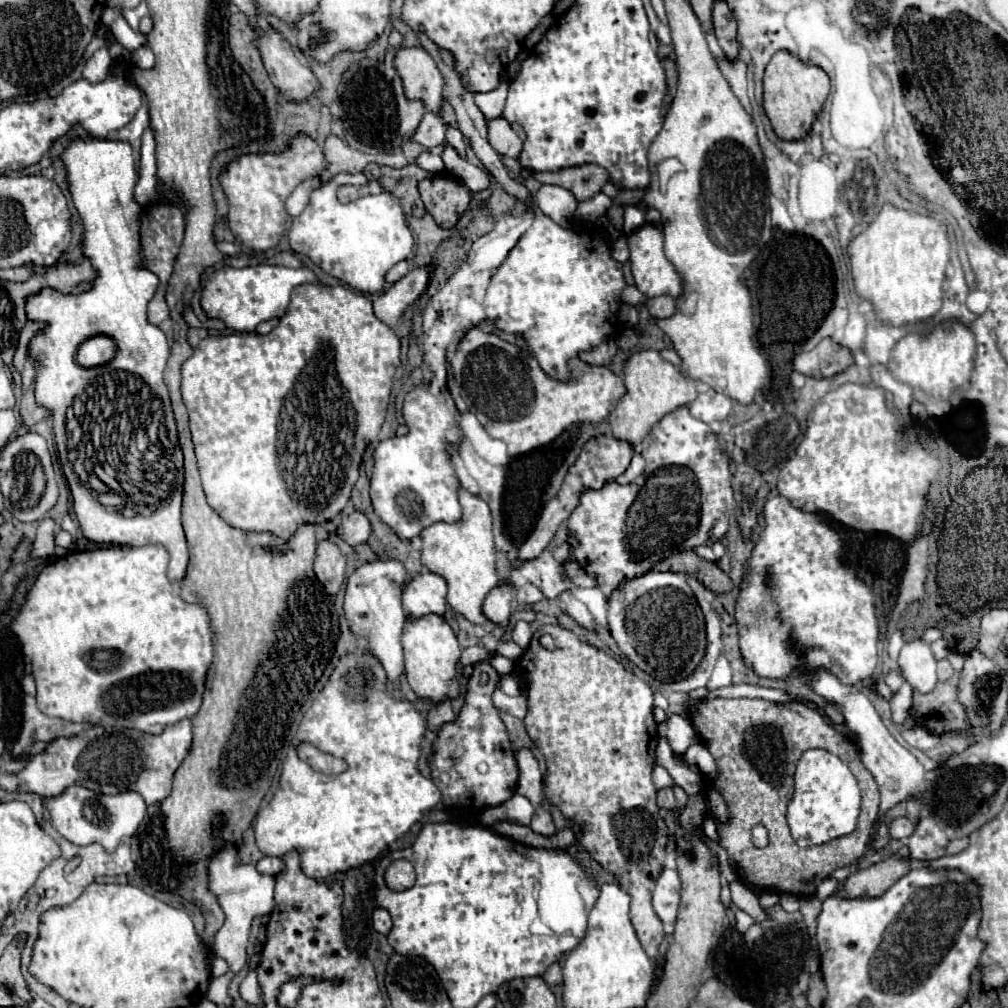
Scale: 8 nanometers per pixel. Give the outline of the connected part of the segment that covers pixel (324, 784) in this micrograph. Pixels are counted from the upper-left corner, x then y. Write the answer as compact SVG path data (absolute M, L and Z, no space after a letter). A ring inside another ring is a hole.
M367 653L341 657L331 679L317 695L299 725L299 731L283 763L279 789L273 801L269 805L263 805L257 813L255 839L263 855L283 857L289 851L297 851L305 875L323 879L337 871L347 871L351 865L373 861L387 845L405 835L425 811L431 811L441 801L441 793L435 783L423 777L417 769L419 743L425 733L425 721L409 701L395 701L387 693L385 679L387 677L375 657ZM301 741L309 741L317 749L345 759L349 769L341 775L323 775L313 771L305 761L297 757L297 745Z

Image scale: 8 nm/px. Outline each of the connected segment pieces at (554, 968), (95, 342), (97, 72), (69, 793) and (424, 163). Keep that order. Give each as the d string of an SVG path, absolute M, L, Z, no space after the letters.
M553 963L547 967L543 979L549 983L549 985L557 985L557 983L563 983L563 975L561 975L561 965L559 963Z
M95 335L79 345L77 363L81 367L97 367L111 361L113 355L115 355L115 343L111 341L111 337Z
M107 37L107 45L101 47L99 51L95 51L93 57L87 59L87 63L83 67L83 79L87 79L89 83L99 83L109 75L109 67L111 67L109 41L111 41L111 37Z
M73 785L65 789L61 795L45 799L45 807L49 809L53 827L65 839L69 839L75 845L89 845L91 841L95 841L101 843L105 849L115 849L119 841L131 839L147 811L143 797L135 791L119 795L97 795L91 789L83 789L81 785Z
M423 151L423 153L419 155L417 165L423 167L423 169L427 169L427 171L431 171L431 173L441 173L441 171L445 171L445 163L443 163L443 159L441 159L439 155L429 153L429 151Z

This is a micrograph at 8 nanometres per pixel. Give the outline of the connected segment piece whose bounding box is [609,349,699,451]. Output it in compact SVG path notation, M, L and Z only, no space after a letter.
M653 349L631 355L623 371L625 371L627 395L623 395L623 401L611 411L609 423L611 423L615 439L633 443L633 449L639 451L641 441L647 437L651 427L667 413L683 405L689 405L699 395L699 391L697 391L695 381L683 377L683 373L675 365L661 359L659 351L653 351Z

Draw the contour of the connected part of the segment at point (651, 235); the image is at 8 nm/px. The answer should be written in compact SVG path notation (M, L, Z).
M643 225L635 233L631 271L637 289L647 297L681 293L681 279L663 253L663 233L653 225Z

